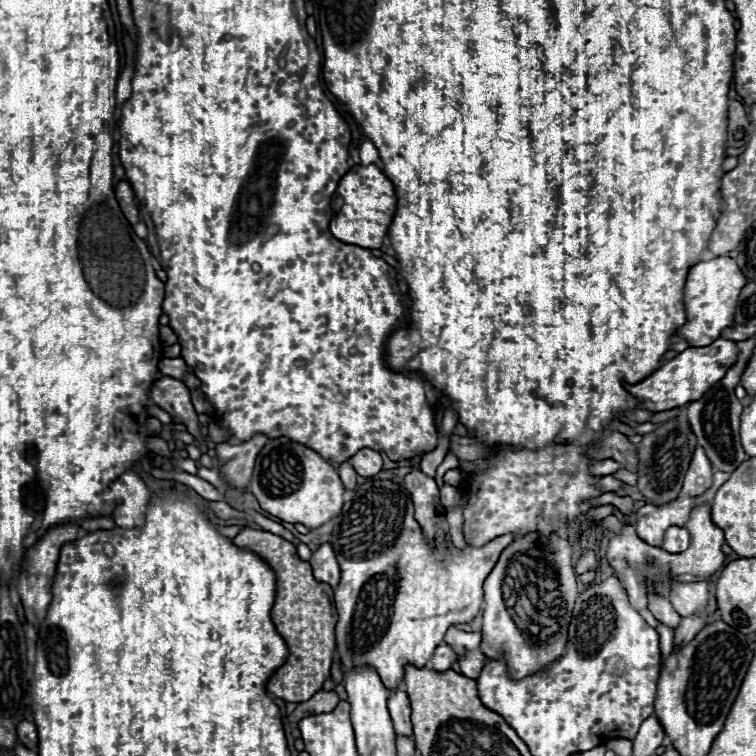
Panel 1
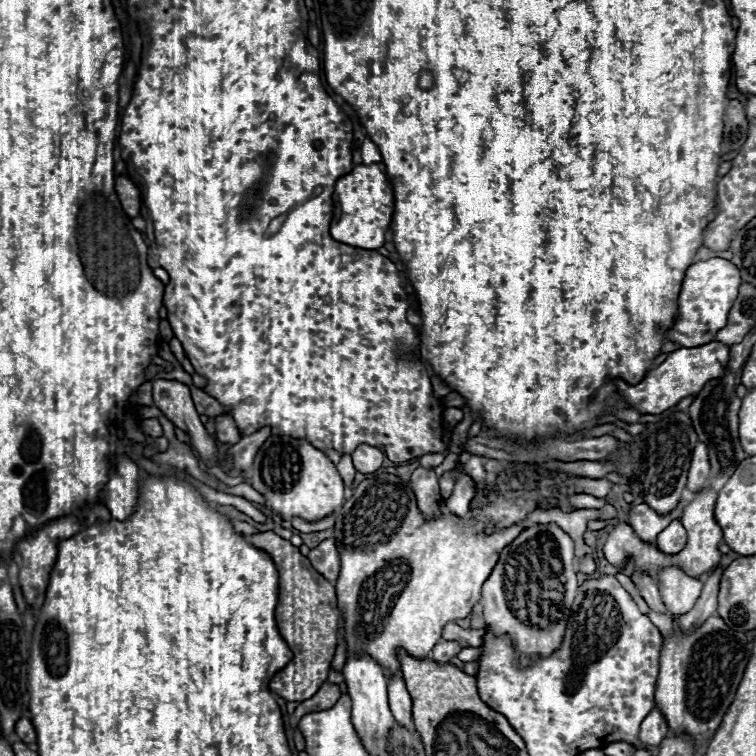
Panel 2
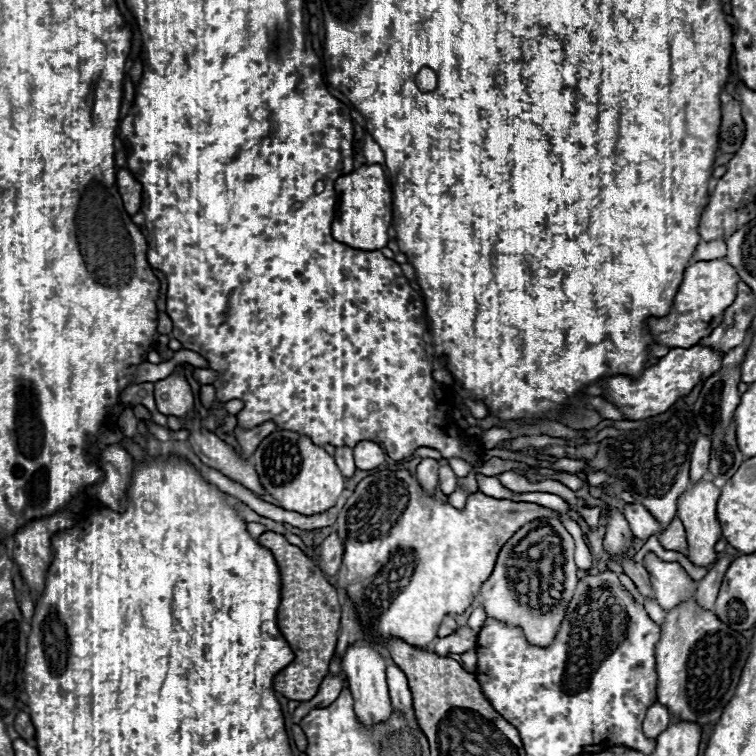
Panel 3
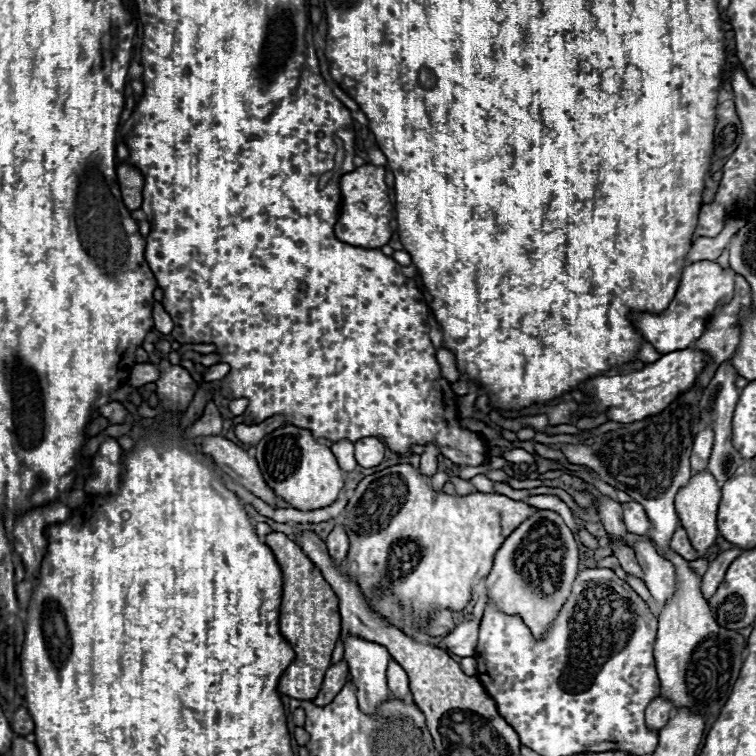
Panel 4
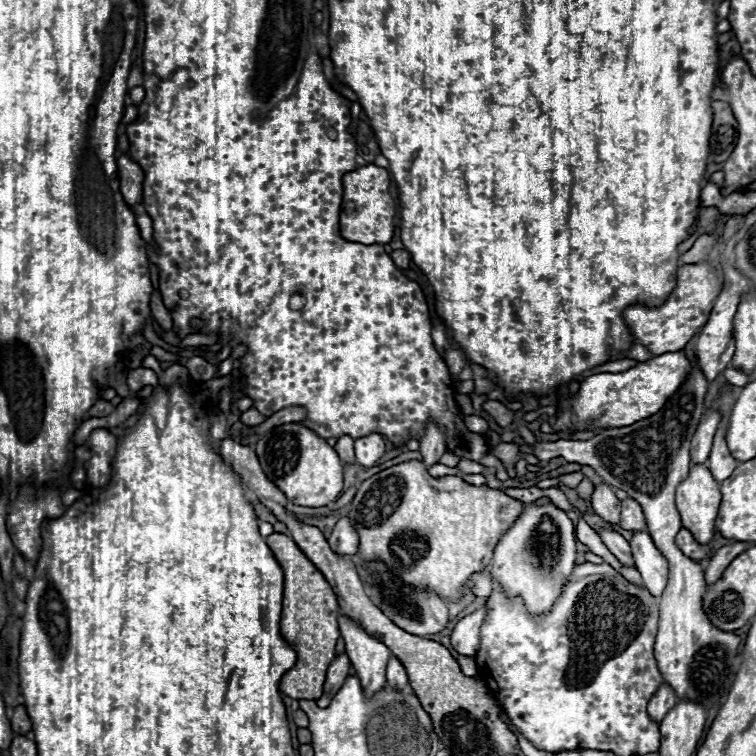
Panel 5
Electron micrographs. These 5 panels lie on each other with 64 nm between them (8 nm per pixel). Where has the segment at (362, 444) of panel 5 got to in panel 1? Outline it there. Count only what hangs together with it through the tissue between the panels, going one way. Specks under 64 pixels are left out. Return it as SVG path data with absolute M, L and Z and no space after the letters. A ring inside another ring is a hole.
M362 448L358 450L352 458L350 458L350 464L354 466L354 470L364 476L364 478L370 478L374 474L378 474L382 470L382 456L378 450L372 450L372 448Z

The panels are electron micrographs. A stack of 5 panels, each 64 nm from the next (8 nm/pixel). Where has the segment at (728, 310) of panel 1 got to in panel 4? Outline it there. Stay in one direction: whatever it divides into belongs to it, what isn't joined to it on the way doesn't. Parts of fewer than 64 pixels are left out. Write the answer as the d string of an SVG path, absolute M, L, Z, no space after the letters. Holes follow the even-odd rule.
M708 260L694 262L694 264L684 266L676 296L664 312L660 314L634 312L630 314L630 320L638 328L642 338L650 342L660 354L684 350L690 346L692 340L702 336L702 332L706 330L704 322L710 318L710 314L720 302L728 302L732 298L732 292L734 292L734 272L732 270L722 270L716 262L708 262Z

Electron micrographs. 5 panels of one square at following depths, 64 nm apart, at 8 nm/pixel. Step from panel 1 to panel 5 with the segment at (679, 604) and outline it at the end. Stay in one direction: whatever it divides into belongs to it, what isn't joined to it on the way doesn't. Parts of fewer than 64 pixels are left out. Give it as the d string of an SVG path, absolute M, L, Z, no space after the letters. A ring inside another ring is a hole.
M636 530L630 540L630 546L632 546L632 558L636 564L636 570L642 574L644 584L654 596L660 596L668 582L666 558L654 546L648 530Z

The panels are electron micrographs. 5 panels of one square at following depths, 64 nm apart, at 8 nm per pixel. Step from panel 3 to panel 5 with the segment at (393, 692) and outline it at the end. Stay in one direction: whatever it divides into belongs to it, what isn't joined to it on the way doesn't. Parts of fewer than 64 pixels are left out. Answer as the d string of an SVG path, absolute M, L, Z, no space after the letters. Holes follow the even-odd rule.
M392 656L388 660L388 668L386 668L386 678L388 678L388 686L394 686L396 690L402 690L408 684L408 676L406 676L406 668L400 664L400 660L396 656Z

